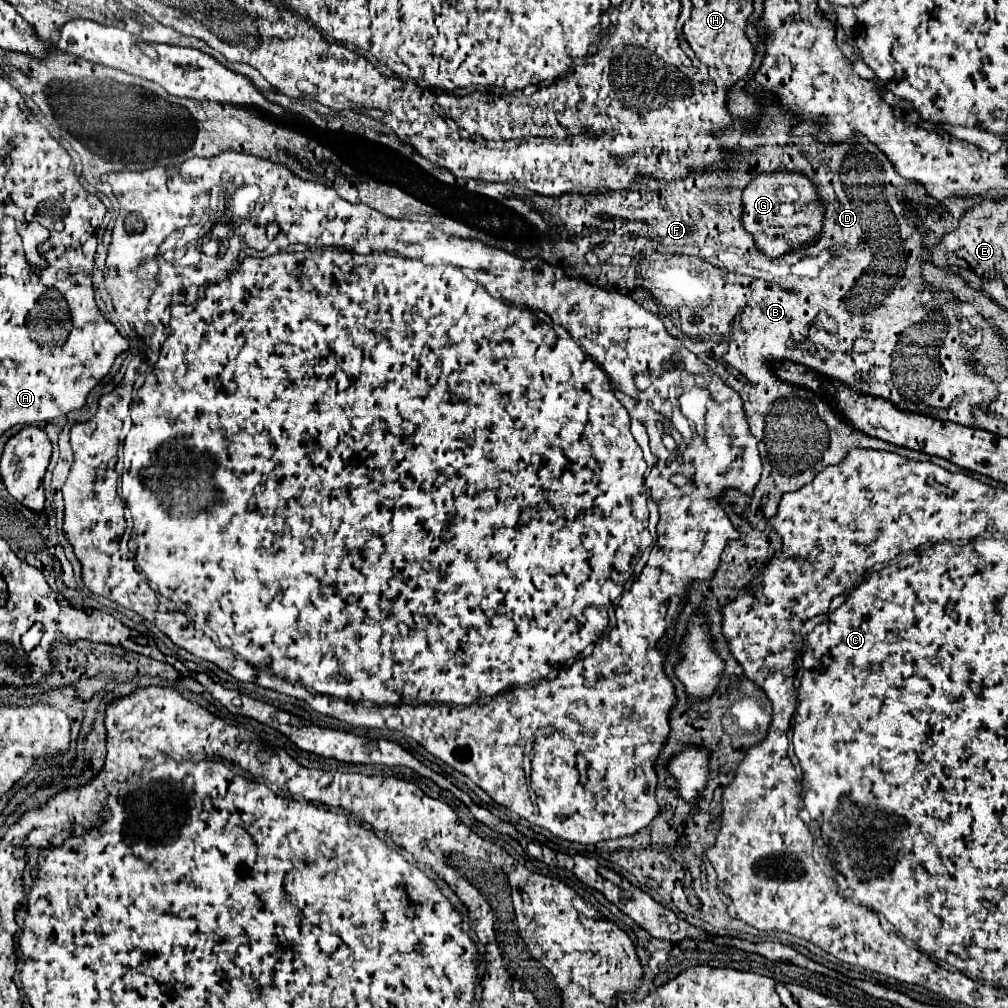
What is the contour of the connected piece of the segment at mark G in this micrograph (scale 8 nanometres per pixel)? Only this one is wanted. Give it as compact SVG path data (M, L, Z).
M796 171L754 175L742 191L742 227L754 237L756 247L770 259L812 245L824 225L824 205L812 181Z

